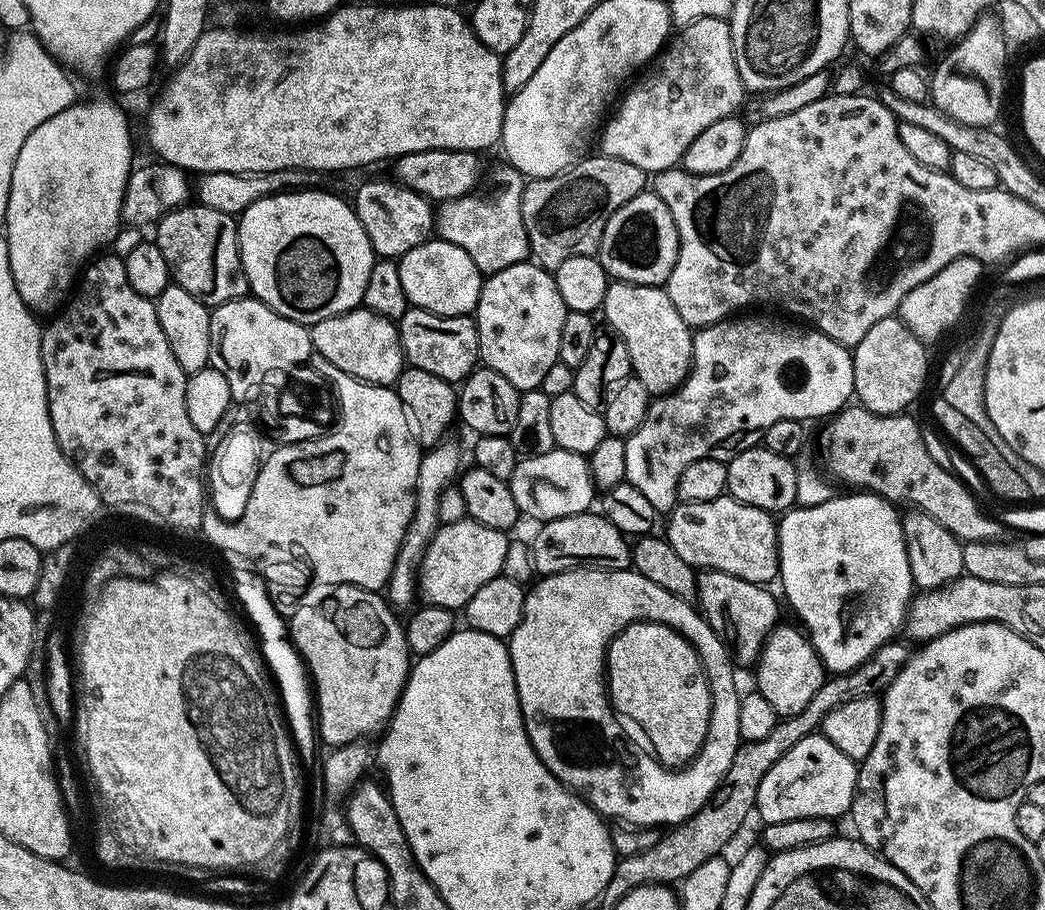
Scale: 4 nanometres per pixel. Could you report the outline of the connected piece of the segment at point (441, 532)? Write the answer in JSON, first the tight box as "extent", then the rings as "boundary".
{"extent":[419,518,509,610],"boundary":[[[466,518],[462,522],[441,524],[426,546],[426,554],[420,563],[419,599],[424,604],[462,610],[481,586],[486,586],[490,578],[503,573],[509,543],[509,537],[505,533],[490,526],[482,526],[482,522]]]}

